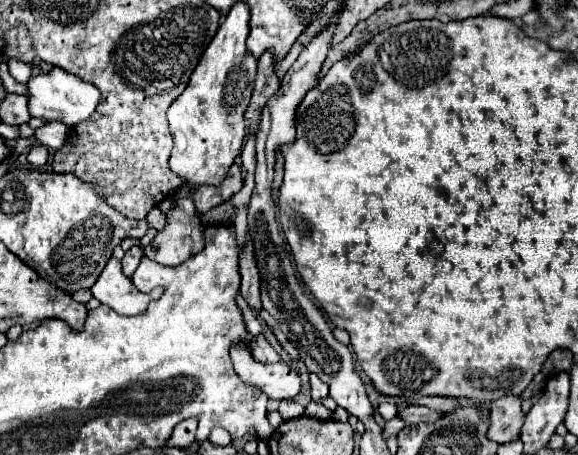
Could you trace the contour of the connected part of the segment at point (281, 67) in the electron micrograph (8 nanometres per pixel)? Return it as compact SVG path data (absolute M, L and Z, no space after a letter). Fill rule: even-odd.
M296 41L292 49L289 51L288 55L285 57L285 60L279 61L276 64L275 73L280 81L282 81L284 75L286 74L288 69L292 66L292 64L295 62L295 60L297 59L298 55L301 53L302 50L303 45L300 42Z

